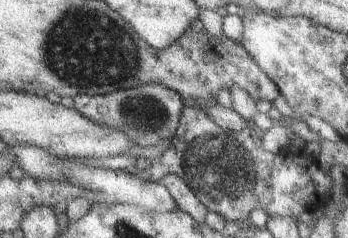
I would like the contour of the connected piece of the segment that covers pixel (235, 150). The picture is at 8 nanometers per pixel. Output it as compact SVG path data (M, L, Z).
M184 107L174 140L161 156L151 160L149 168L125 168L143 182L158 182L165 174L176 174L208 207L221 215L225 222L247 220L253 210L276 213L296 219L303 211L323 208L330 198L332 178L323 170L298 164L299 152L291 150L291 162L280 153L261 148L259 137L243 131L217 126L201 108Z

